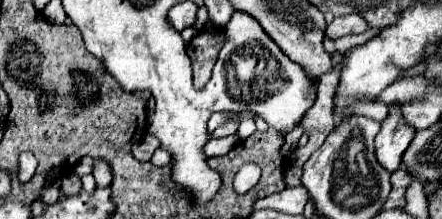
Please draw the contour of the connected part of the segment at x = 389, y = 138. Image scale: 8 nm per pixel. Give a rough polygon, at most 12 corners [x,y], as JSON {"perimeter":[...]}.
{"perimeter":[[401,105],[389,115],[375,139],[377,161],[391,173],[409,147],[415,129],[403,123]]}

